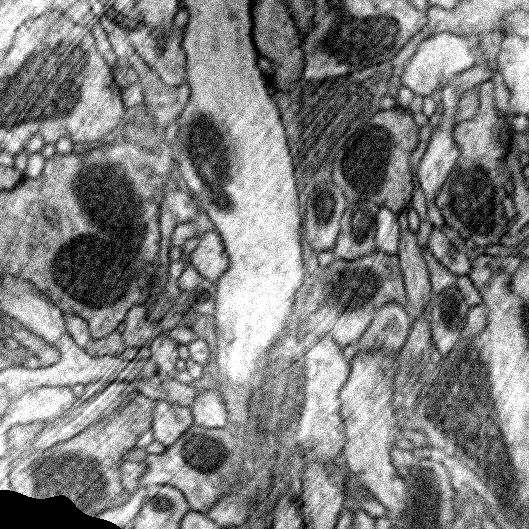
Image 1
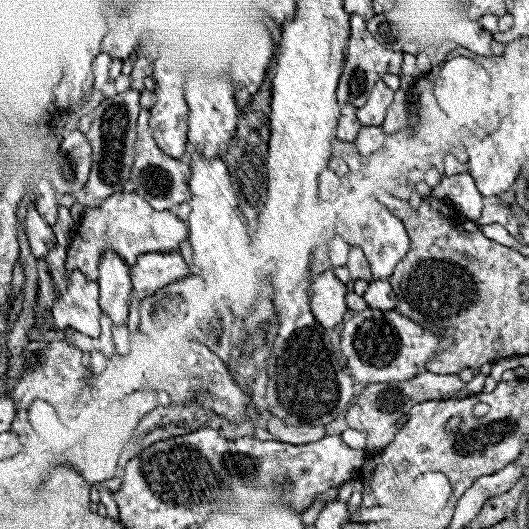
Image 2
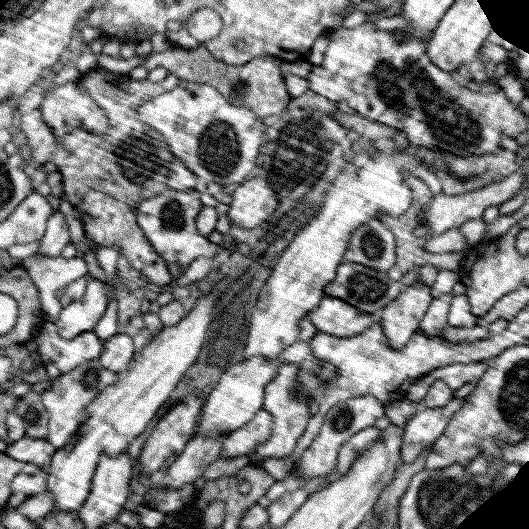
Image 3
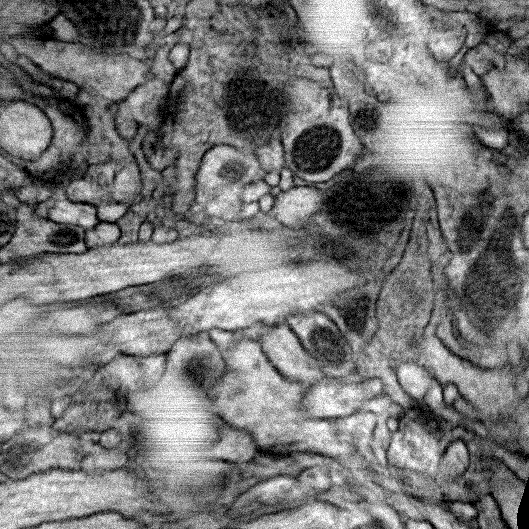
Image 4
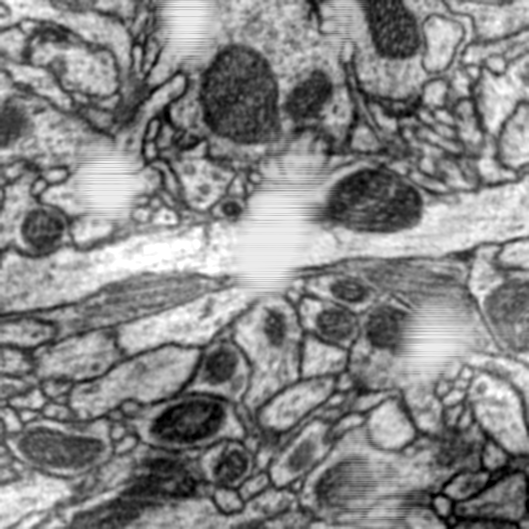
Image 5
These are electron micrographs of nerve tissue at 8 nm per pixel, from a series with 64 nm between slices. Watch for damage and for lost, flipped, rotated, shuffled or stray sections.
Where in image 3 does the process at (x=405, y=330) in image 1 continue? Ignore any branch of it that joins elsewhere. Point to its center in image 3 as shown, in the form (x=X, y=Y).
(x=291, y=415)

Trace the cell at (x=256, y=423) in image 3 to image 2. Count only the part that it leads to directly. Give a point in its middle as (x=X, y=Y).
(x=167, y=119)

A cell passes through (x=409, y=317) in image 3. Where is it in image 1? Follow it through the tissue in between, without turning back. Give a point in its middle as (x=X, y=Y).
(x=416, y=273)

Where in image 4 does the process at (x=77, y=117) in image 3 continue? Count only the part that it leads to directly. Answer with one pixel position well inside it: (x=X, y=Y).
(x=231, y=20)

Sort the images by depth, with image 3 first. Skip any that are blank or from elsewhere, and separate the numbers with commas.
3, 4, 2, 5, 1

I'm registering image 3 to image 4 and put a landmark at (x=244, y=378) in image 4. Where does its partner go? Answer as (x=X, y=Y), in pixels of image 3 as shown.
(x=334, y=364)

